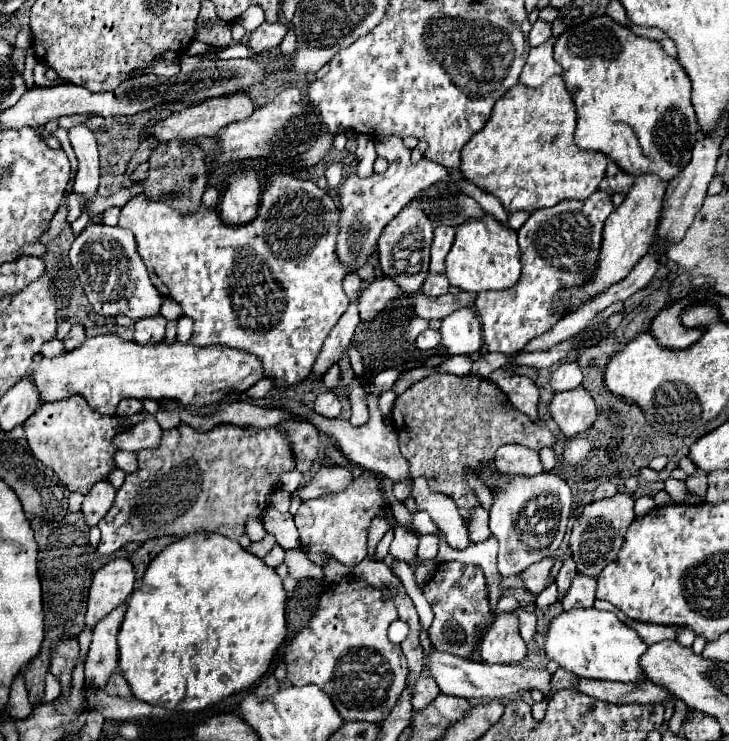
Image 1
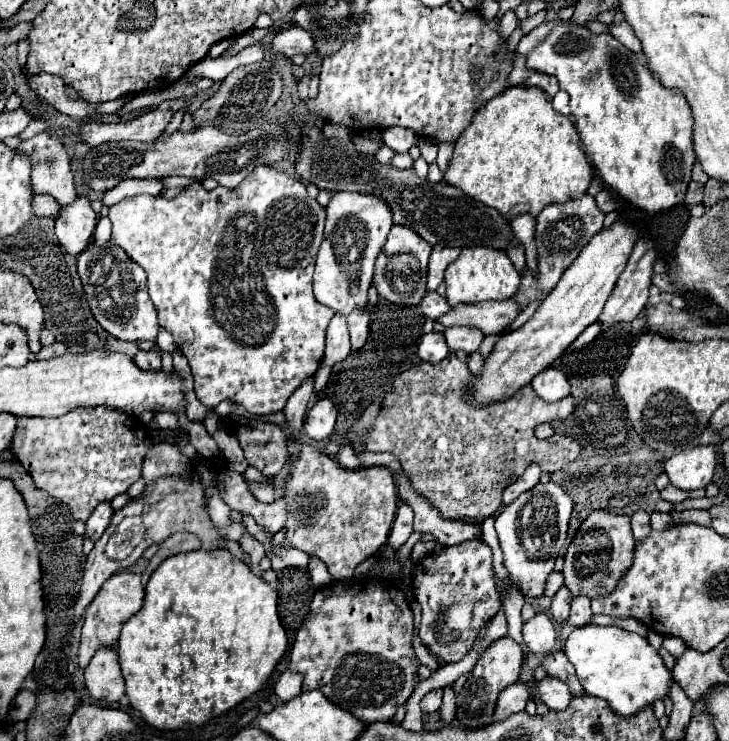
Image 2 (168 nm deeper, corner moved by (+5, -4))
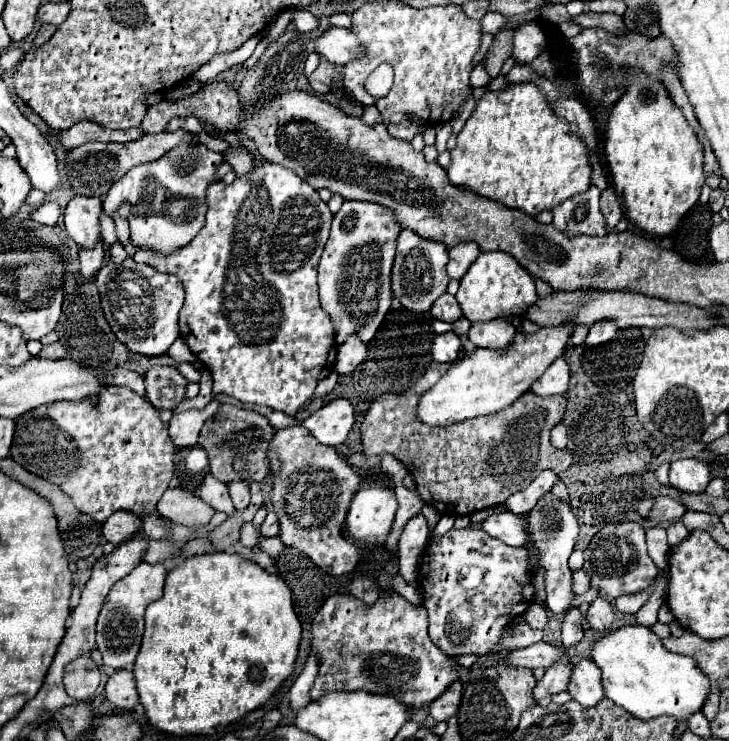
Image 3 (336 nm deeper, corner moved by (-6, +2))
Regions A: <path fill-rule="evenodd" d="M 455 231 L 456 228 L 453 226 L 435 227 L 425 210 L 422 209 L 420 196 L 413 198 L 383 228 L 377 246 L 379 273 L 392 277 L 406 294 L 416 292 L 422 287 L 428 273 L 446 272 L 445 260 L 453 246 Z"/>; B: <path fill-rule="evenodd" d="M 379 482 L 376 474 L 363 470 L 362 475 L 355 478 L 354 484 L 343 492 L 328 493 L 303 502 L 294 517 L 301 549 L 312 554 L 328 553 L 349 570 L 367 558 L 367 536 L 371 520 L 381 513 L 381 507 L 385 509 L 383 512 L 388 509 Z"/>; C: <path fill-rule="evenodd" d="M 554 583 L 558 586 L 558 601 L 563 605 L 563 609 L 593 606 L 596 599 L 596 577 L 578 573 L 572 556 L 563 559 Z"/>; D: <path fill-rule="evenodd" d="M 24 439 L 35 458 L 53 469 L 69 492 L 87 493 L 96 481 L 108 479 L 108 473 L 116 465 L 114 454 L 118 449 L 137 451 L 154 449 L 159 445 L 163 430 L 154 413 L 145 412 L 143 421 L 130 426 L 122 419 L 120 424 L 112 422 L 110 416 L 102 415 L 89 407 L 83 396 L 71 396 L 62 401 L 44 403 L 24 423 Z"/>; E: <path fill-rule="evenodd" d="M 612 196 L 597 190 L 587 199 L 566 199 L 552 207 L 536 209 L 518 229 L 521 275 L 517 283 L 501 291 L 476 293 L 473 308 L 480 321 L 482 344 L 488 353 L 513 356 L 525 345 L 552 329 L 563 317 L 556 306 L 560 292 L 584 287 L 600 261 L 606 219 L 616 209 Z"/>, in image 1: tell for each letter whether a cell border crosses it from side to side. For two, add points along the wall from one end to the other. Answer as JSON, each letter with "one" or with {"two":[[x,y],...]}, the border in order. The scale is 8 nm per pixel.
{"A":{"two":[[435,227],[429,247],[428,269],[430,271]]},"B":"one","C":{"two":[[577,573],[572,577],[568,587],[561,595],[561,601]]},"D":{"two":[[129,427],[125,427],[111,440],[118,448]]},"E":"one"}

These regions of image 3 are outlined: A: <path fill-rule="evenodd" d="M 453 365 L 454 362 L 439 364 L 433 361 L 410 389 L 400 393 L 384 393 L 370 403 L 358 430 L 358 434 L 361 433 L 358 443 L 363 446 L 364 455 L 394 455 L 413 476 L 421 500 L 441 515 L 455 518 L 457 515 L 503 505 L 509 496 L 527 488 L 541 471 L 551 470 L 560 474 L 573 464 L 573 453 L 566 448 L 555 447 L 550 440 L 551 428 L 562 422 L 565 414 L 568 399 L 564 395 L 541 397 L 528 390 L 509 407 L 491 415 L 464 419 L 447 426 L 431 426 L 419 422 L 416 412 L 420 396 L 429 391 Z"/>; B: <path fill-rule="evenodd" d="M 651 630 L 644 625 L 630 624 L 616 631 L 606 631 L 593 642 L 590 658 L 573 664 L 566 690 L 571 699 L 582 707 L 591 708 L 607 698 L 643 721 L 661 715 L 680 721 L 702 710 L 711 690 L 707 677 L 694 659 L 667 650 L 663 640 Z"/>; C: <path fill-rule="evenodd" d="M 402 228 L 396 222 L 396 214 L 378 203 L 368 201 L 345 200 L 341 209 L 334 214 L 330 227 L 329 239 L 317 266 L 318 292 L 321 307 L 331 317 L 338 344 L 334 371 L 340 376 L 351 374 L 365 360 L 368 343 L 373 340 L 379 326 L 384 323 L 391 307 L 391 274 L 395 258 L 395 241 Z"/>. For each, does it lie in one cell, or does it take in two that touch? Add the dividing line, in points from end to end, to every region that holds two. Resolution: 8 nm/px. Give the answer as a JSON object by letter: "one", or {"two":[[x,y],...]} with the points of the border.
{"A":"one","B":{"two":[[589,658],[600,670],[604,697]]},"C":{"two":[[367,343],[354,333],[338,346]]}}

